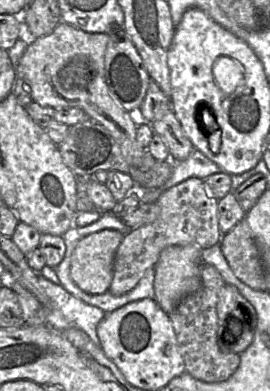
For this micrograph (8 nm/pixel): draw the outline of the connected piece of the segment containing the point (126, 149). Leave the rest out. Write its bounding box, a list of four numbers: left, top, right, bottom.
[16,23,156,189]

